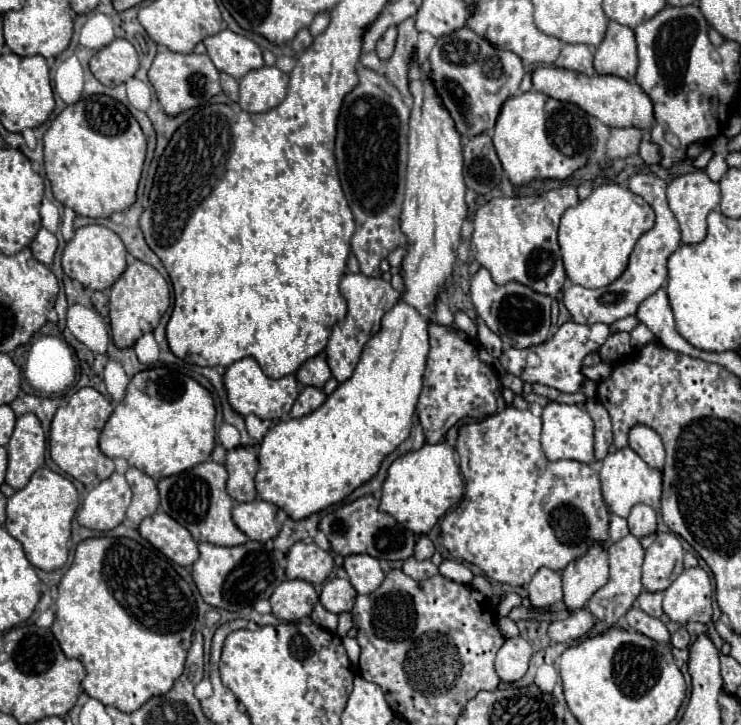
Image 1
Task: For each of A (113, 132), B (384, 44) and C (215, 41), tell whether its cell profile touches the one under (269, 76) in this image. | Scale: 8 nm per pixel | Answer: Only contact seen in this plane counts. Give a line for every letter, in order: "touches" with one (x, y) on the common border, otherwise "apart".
A: apart
B: apart
C: touches (250, 71)

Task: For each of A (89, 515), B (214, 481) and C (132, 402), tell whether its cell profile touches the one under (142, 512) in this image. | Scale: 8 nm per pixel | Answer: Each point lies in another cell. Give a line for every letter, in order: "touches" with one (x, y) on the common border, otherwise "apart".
A: touches (131, 497)
B: touches (158, 495)
C: touches (143, 471)

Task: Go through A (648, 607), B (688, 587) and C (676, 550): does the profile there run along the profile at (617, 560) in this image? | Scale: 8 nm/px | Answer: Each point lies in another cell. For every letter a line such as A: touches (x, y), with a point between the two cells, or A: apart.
A: touches (638, 596)
B: apart
C: touches (641, 569)

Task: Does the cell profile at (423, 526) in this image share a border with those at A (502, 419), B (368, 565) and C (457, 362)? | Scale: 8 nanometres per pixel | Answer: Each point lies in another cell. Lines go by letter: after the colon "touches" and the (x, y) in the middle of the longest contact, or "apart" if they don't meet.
A: touches (463, 491)
B: apart
C: touches (435, 443)

